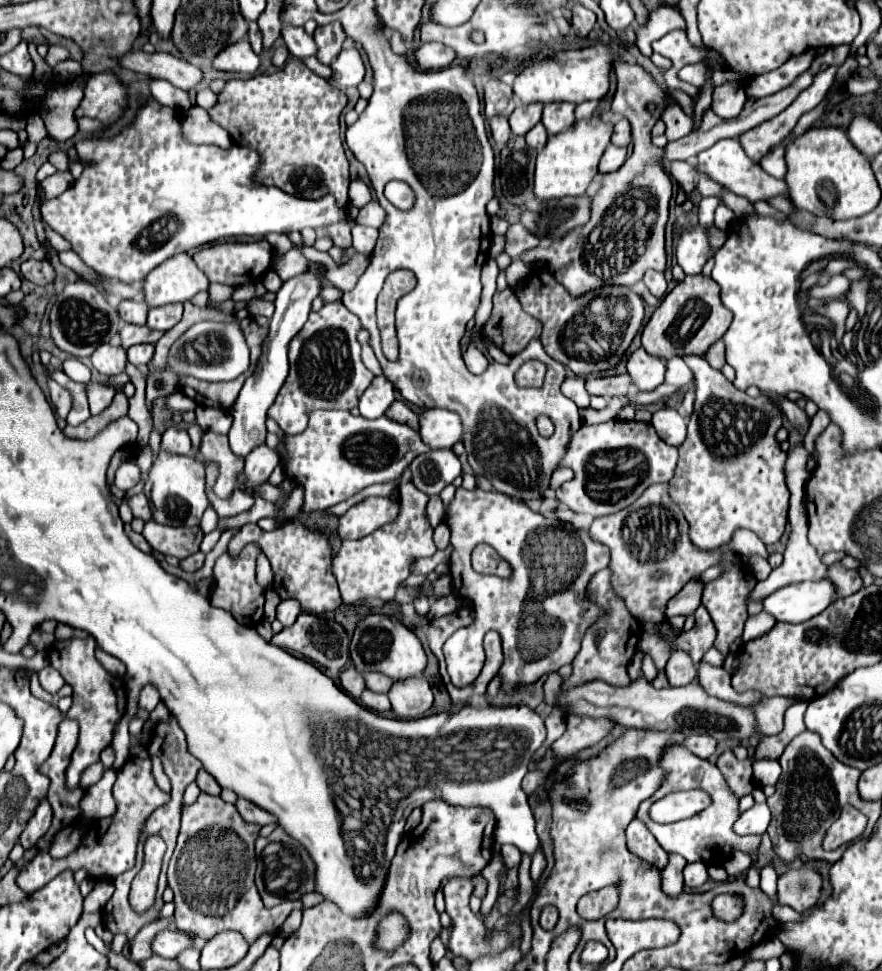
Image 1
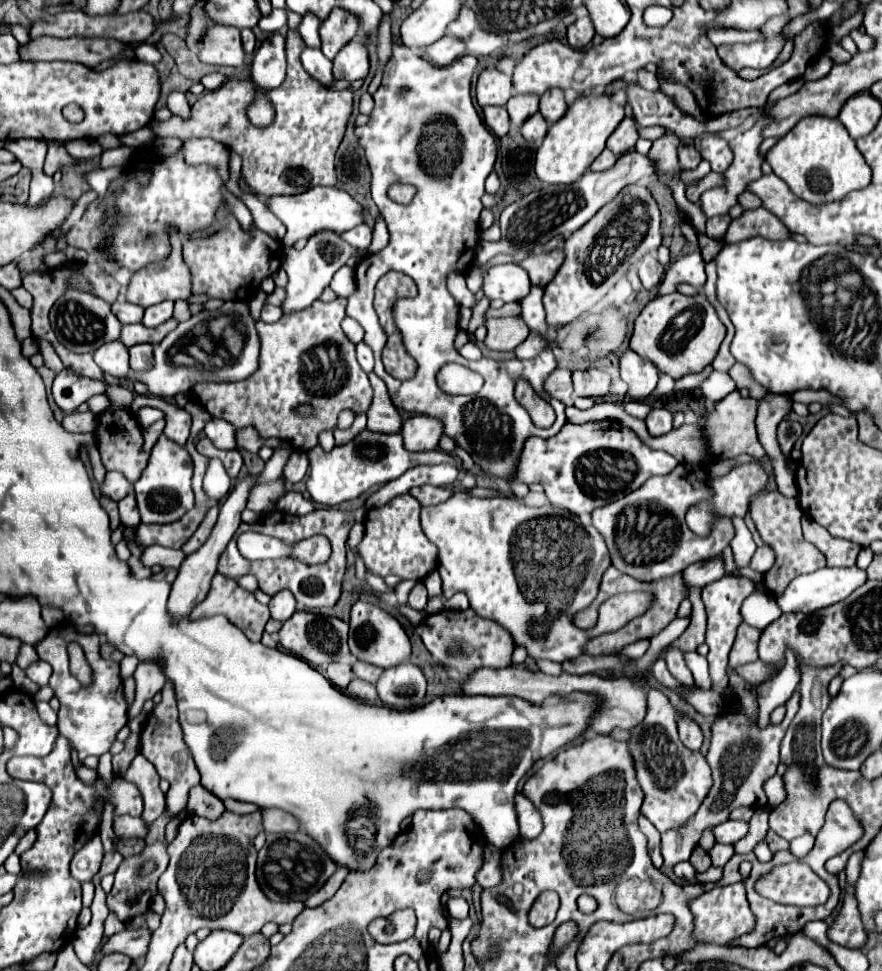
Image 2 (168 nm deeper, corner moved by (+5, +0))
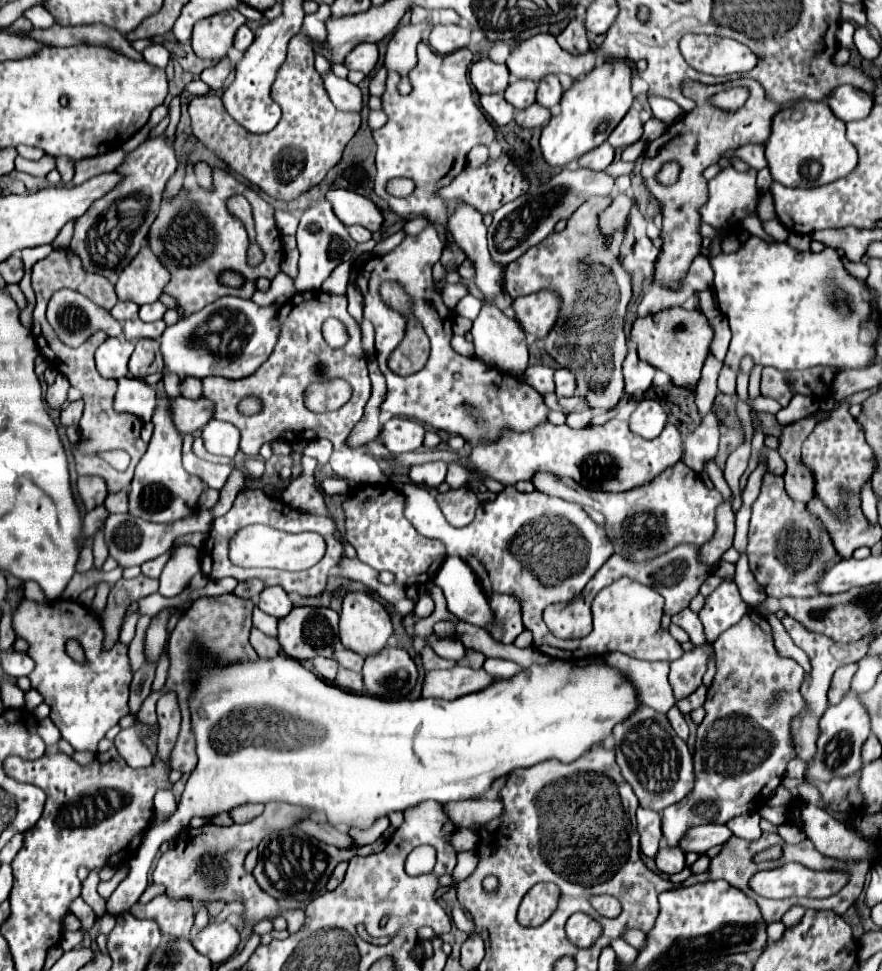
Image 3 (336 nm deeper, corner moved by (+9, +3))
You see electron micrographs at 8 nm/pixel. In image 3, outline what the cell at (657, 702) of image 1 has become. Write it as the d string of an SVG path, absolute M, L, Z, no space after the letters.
M455 665L445 671L429 671L423 683L423 697L457 699L475 691L481 691L495 683L499 677L487 673L485 669L471 669Z

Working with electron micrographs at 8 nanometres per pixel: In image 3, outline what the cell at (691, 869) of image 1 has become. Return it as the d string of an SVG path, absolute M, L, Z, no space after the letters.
M665 847L665 849L659 849L655 861L657 861L659 871L673 875L673 873L679 873L685 867L685 853L681 849Z

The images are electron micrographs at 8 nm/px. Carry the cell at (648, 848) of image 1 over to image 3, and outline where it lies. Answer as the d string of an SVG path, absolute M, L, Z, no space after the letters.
M637 809L637 831L641 835L641 851L647 857L655 857L661 843L661 819L651 809Z

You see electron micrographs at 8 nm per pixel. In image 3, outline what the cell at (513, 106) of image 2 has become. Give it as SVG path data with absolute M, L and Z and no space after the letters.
M513 81L505 91L505 101L515 107L515 111L523 111L535 103L537 83L533 81Z

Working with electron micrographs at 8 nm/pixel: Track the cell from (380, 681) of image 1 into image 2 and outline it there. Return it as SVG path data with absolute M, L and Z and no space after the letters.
M355 662L353 664L353 674L357 676L357 678L361 678L361 680L367 680L367 682L371 682L371 684L375 684L377 680L379 680L379 676L381 676L381 668L379 666L373 666L373 664L367 664L367 662Z

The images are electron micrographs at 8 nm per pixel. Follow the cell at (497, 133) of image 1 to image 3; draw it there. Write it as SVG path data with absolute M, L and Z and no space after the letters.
M503 93L495 95L481 95L481 107L483 111L495 121L495 125L503 127L513 119L513 107L503 99Z

